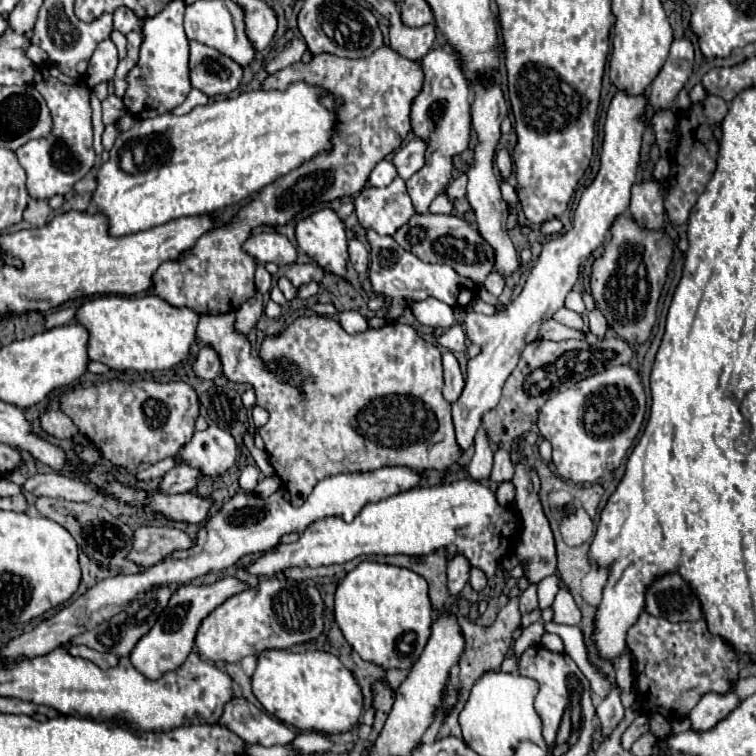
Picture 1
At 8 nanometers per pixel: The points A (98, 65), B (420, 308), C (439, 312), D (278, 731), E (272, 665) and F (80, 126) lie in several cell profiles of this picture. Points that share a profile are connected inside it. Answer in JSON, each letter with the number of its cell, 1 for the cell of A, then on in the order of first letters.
{"A":1,"B":2,"C":2,"D":3,"E":4,"F":5}

